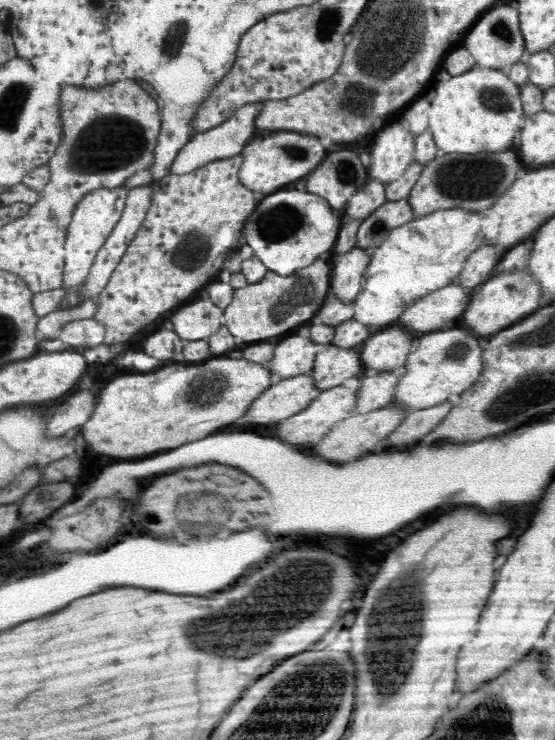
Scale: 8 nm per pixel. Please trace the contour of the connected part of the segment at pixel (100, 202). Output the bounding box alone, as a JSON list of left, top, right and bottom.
[60,185,129,311]

